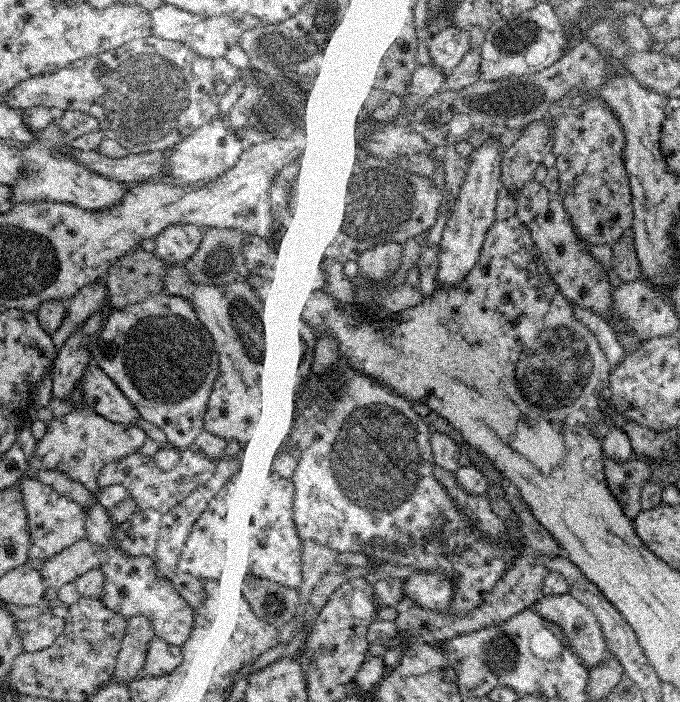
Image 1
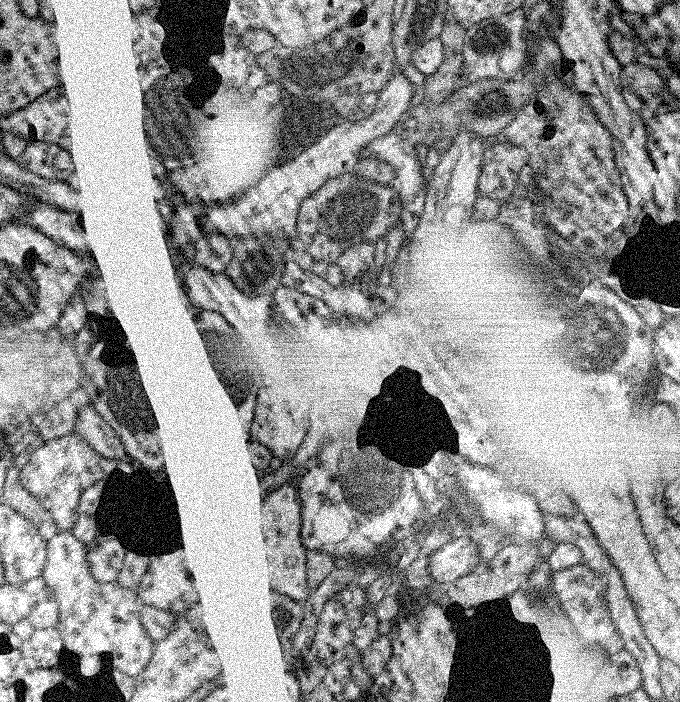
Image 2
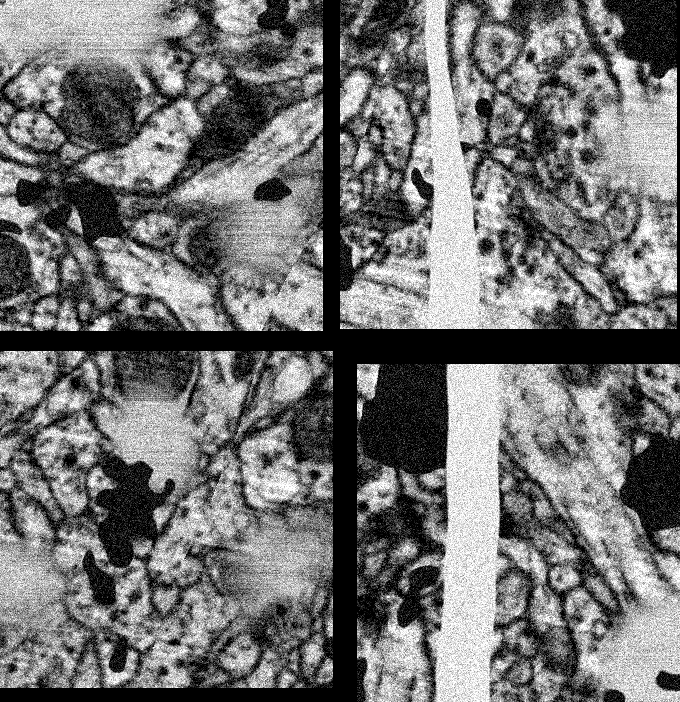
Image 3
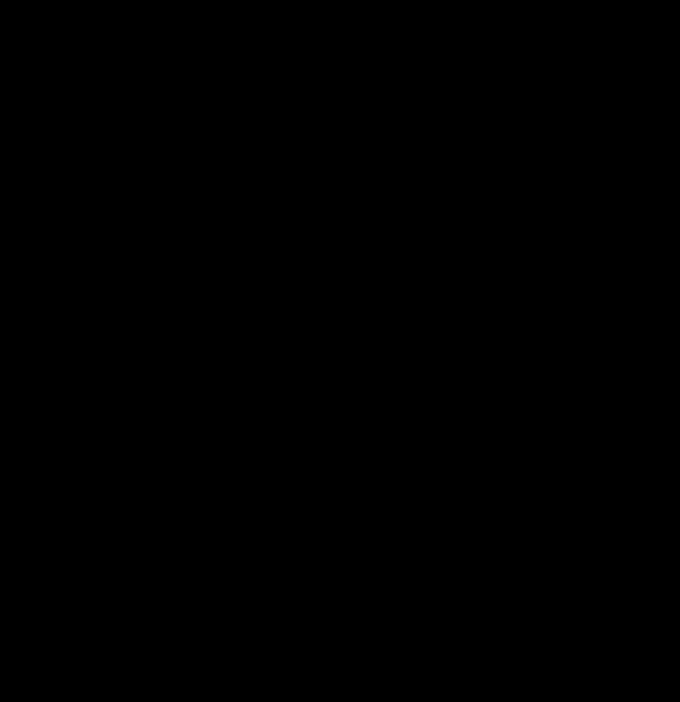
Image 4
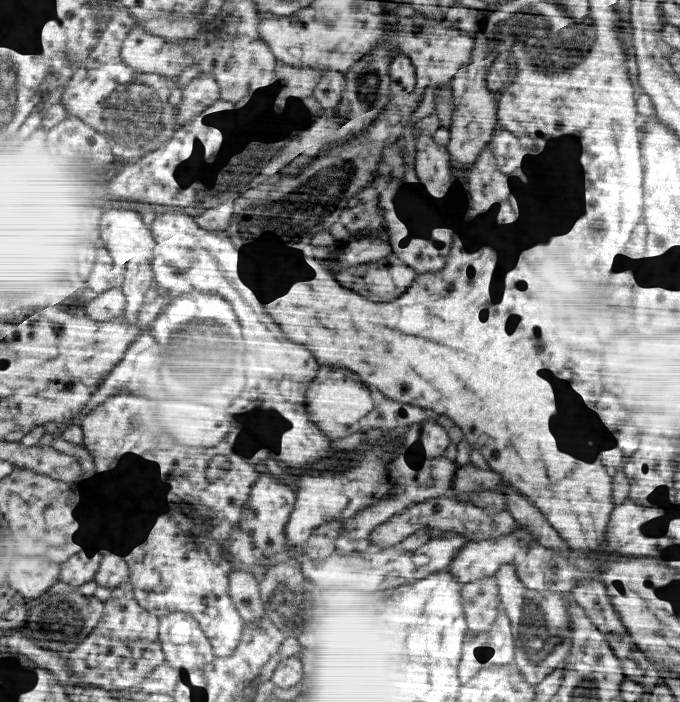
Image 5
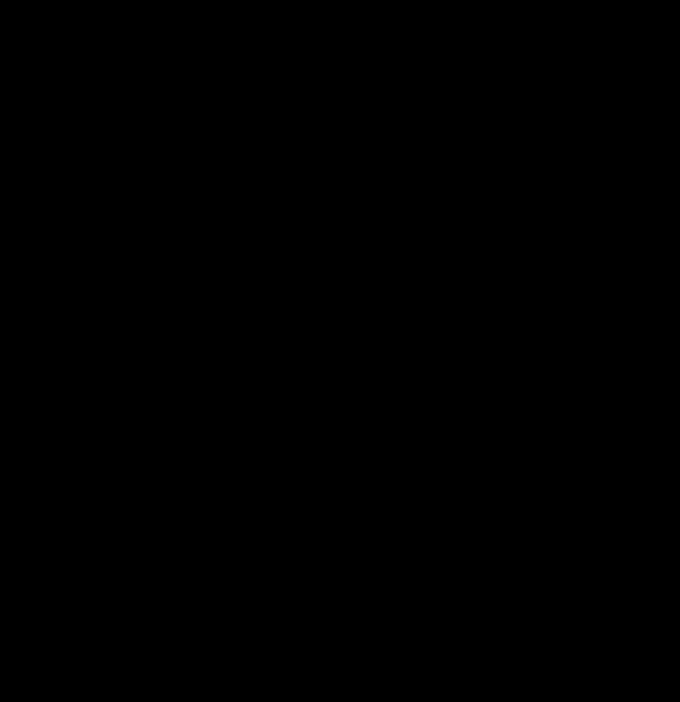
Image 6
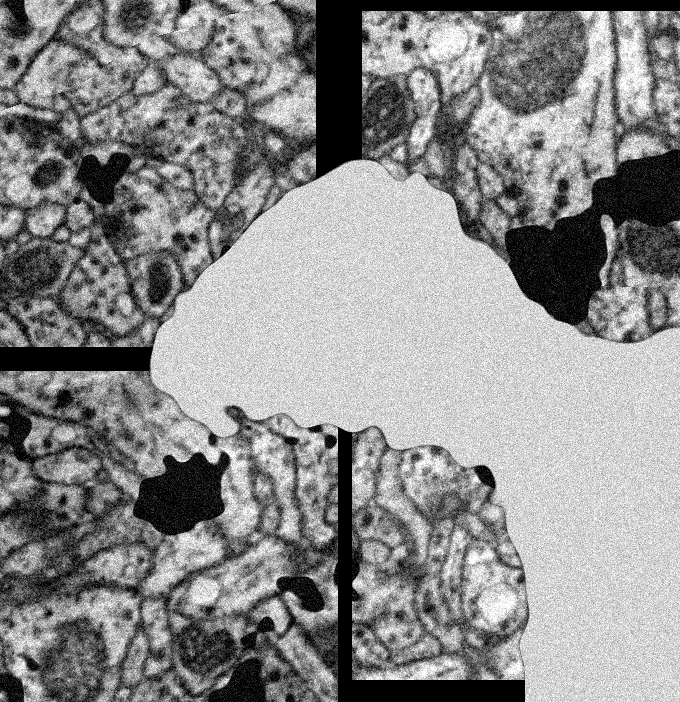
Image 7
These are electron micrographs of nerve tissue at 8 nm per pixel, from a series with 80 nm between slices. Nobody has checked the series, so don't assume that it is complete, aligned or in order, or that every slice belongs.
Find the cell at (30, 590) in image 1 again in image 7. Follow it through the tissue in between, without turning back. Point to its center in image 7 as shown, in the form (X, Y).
(4, 223)

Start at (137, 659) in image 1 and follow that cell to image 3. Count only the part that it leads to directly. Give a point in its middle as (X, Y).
(87, 683)

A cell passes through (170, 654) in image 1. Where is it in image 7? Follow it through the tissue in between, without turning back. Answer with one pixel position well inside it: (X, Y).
(156, 280)

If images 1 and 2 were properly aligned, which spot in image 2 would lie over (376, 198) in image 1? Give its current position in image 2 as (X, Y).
(351, 206)

